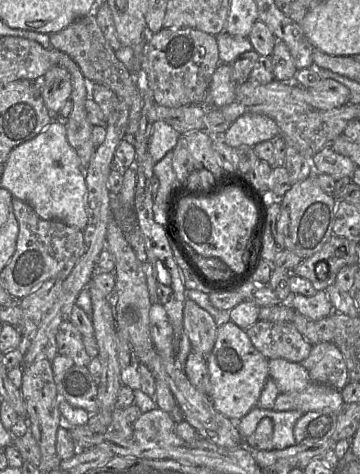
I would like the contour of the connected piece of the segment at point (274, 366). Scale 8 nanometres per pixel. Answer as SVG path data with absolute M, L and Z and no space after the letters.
M269 359L269 378L274 381L280 394L304 390L310 383L309 371L300 363L285 359Z

